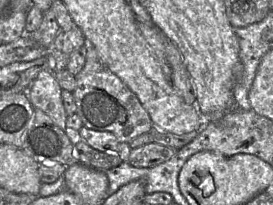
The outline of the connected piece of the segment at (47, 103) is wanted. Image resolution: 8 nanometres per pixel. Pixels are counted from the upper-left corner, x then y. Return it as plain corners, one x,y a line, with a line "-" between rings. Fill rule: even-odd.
43,70
29,85
26,95
35,109
43,111
59,128
66,130
68,115
63,106
61,91
54,73

